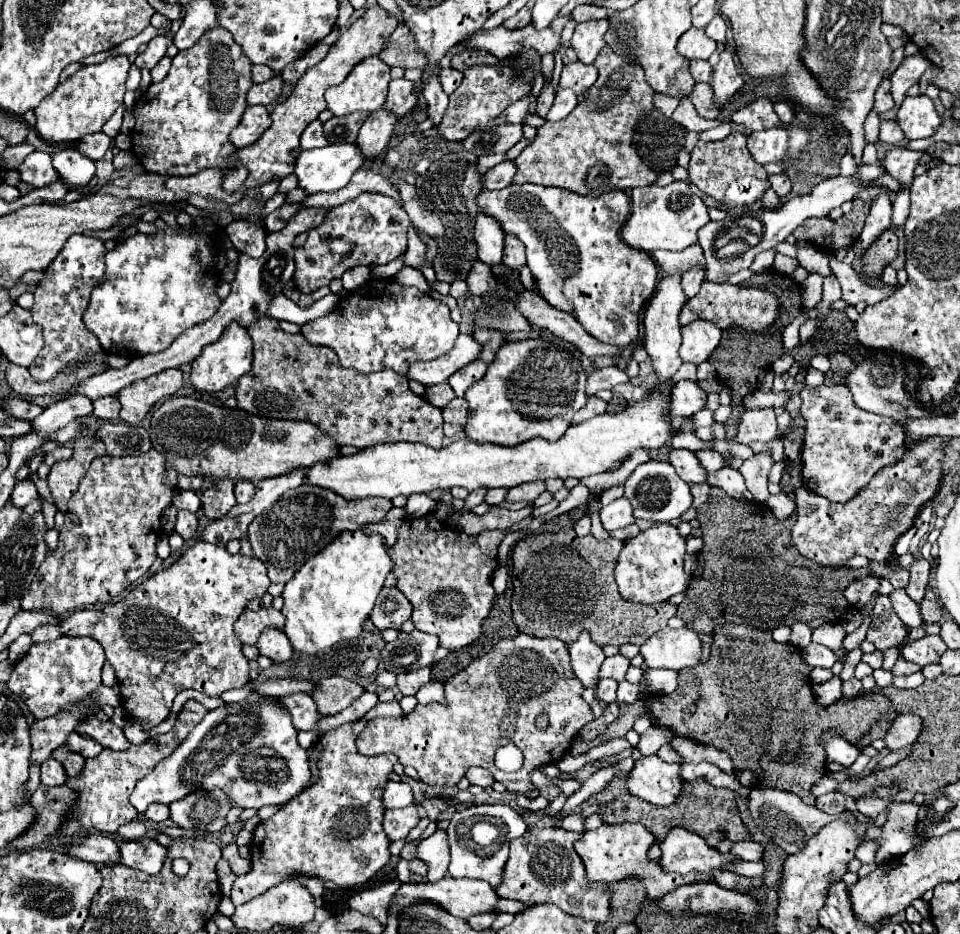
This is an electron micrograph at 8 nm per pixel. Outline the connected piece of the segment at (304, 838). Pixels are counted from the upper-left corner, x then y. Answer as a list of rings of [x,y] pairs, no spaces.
[[[399,701],[377,703],[363,719],[319,737],[315,745],[315,753],[321,755],[319,781],[293,797],[271,819],[259,823],[251,843],[251,871],[237,877],[231,887],[233,905],[251,901],[293,873],[317,875],[321,881],[333,881],[339,887],[359,887],[389,863],[391,841],[383,831],[381,793],[397,757],[365,757],[355,747],[357,735],[375,717],[403,717]]]

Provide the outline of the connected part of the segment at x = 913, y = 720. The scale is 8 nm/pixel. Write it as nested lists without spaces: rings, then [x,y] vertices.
[[[903,713],[901,717],[897,717],[893,721],[889,733],[885,735],[887,749],[897,751],[897,749],[903,749],[907,745],[913,745],[921,733],[921,723],[923,721],[915,713]]]

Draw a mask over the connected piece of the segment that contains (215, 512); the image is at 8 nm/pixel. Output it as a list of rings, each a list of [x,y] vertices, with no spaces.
[[[215,479],[211,487],[203,489],[201,493],[201,509],[205,511],[205,515],[209,519],[221,519],[227,515],[227,511],[233,507],[235,503],[235,495],[233,495],[233,479]]]

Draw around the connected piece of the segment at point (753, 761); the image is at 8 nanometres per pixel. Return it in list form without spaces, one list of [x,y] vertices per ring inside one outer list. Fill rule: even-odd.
[[[717,625],[713,633],[713,645],[711,645],[711,657],[707,663],[695,665],[693,669],[681,669],[679,671],[679,685],[673,693],[669,695],[653,695],[651,697],[651,707],[645,707],[641,701],[635,701],[633,705],[623,705],[619,703],[619,717],[605,729],[603,735],[599,735],[593,741],[573,741],[569,755],[577,757],[587,753],[589,749],[597,747],[599,741],[609,741],[615,737],[625,737],[625,733],[633,727],[633,721],[643,713],[651,711],[653,715],[653,725],[667,725],[673,729],[675,735],[687,737],[693,741],[699,741],[703,745],[711,745],[717,749],[723,749],[731,755],[735,767],[749,767],[755,773],[755,783],[757,787],[777,787],[785,789],[798,795],[806,804],[815,805],[815,797],[809,793],[811,783],[819,781],[825,775],[825,761],[823,761],[823,749],[817,743],[819,735],[829,729],[841,729],[841,733],[847,739],[857,741],[861,735],[869,733],[871,725],[881,721],[885,715],[891,715],[891,705],[885,697],[873,695],[873,697],[855,697],[853,701],[843,701],[833,703],[829,707],[819,707],[813,699],[811,691],[811,681],[809,681],[809,671],[811,667],[801,661],[801,649],[789,643],[775,643],[771,639],[771,631],[761,631],[761,629],[749,629],[747,625]],[[805,727],[805,735],[801,739],[801,747],[805,755],[795,755],[789,765],[779,765],[777,759],[781,755],[785,739]]]

